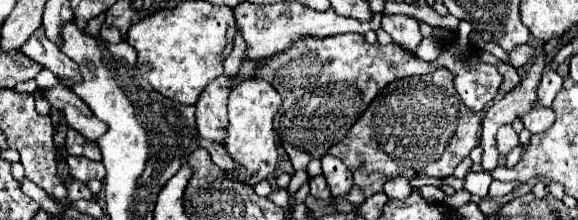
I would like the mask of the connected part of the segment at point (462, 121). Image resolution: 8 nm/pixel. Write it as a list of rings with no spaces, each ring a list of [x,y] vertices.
[[[440,68],[432,74],[402,78],[386,86],[346,138],[330,148],[330,154],[346,164],[354,174],[354,184],[366,196],[382,192],[382,184],[396,176],[406,176],[408,180],[416,176],[446,178],[480,144],[484,114],[486,110],[472,112],[462,104],[450,72]]]

